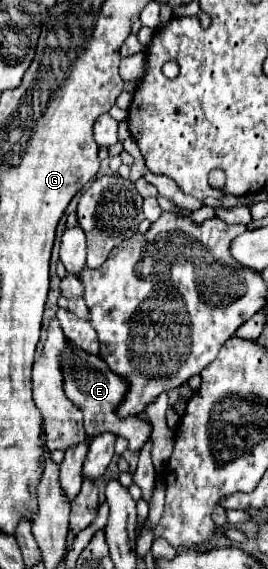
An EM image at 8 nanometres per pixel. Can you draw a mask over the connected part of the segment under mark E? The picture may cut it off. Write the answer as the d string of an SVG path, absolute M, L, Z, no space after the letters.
M67 344L63 356L63 372L65 372L65 394L73 404L77 404L83 412L85 432L89 438L95 438L103 432L113 432L115 436L123 436L129 442L131 452L139 452L143 444L151 438L151 424L141 416L117 416L117 404L125 400L125 392L129 392L129 380L117 376L101 356L91 356L79 350L75 344Z

